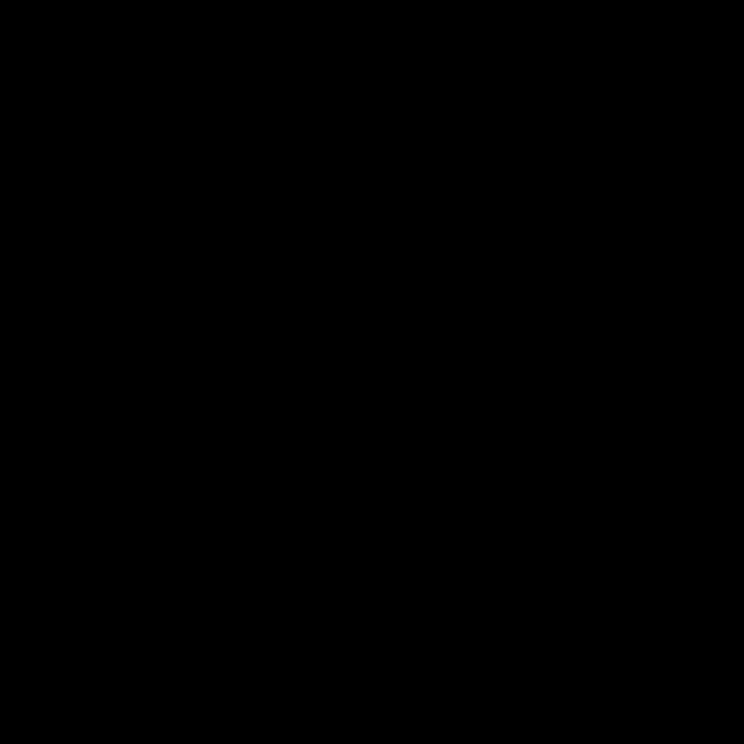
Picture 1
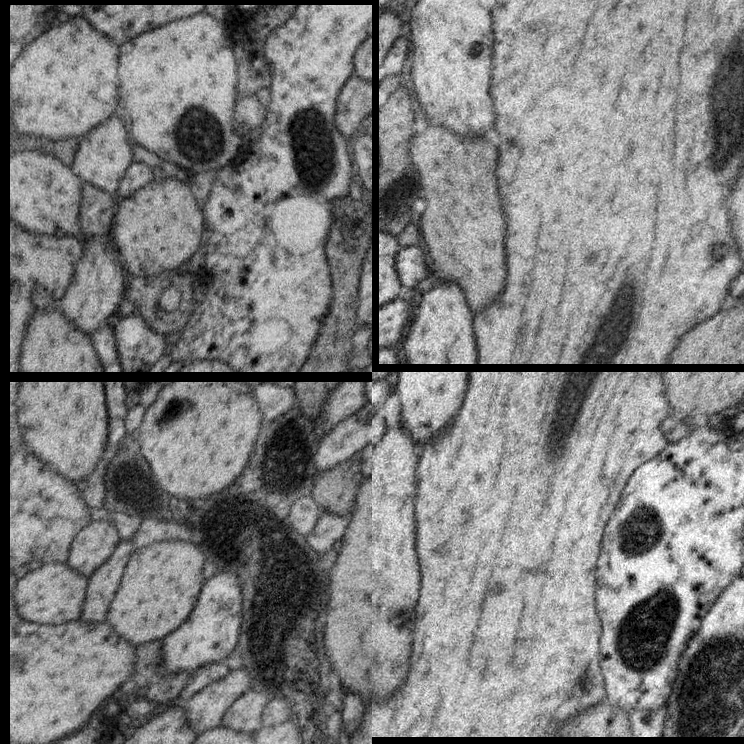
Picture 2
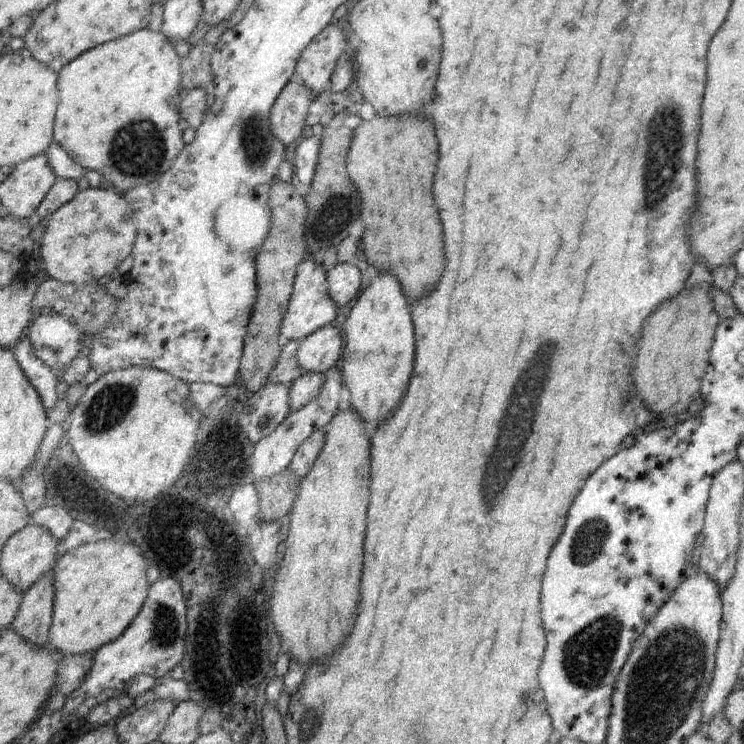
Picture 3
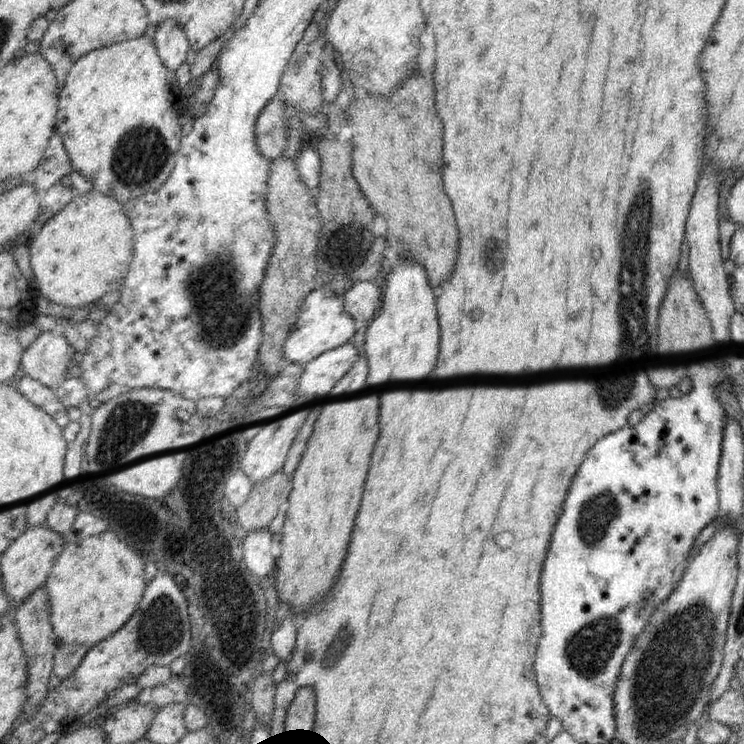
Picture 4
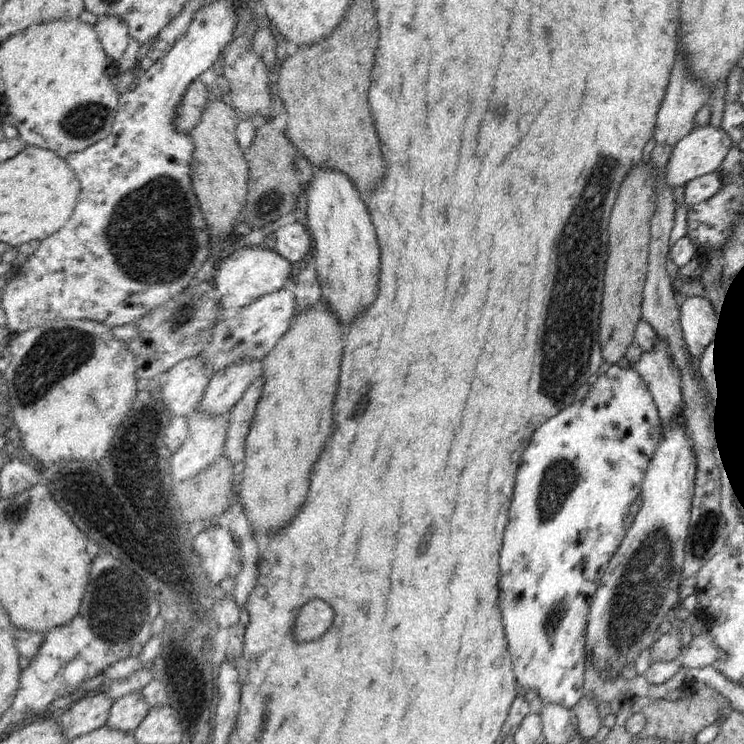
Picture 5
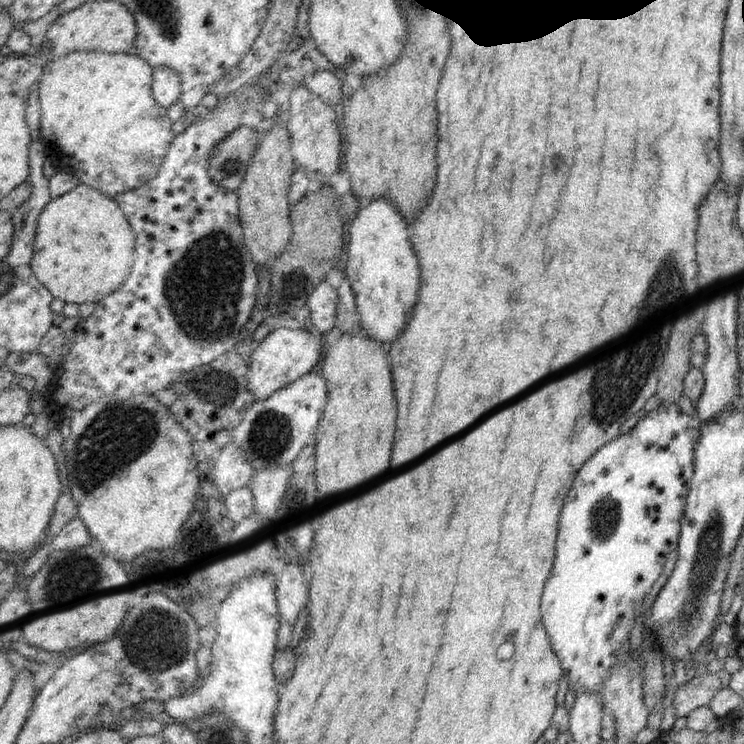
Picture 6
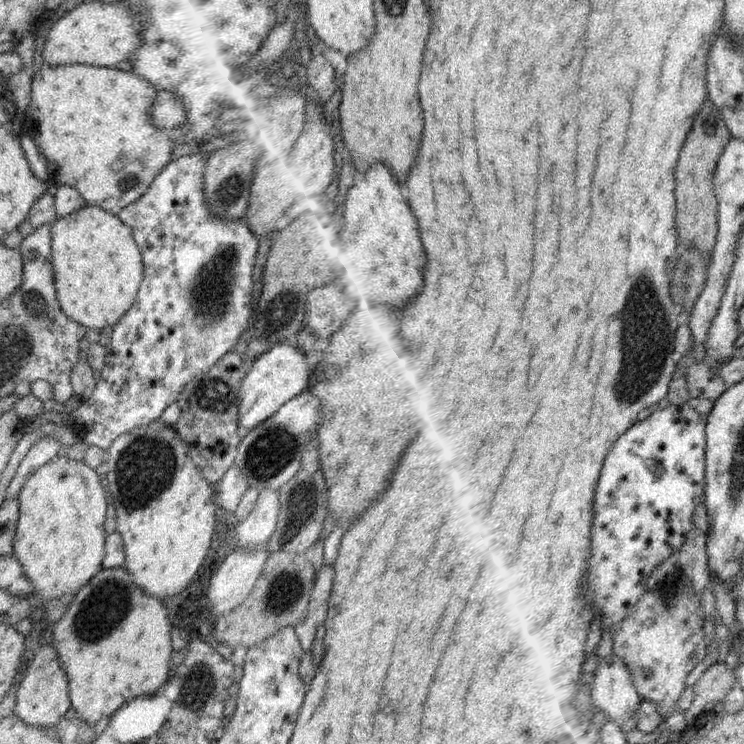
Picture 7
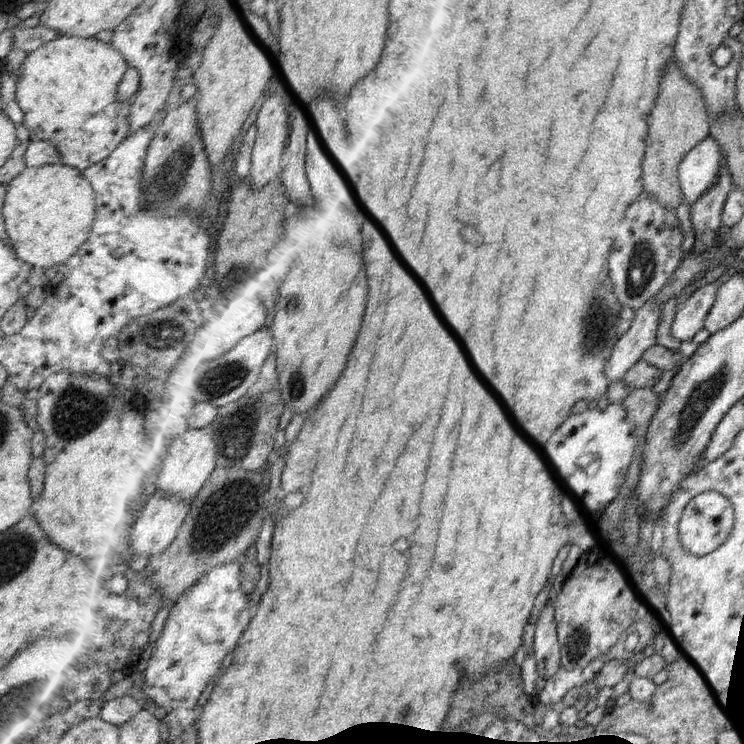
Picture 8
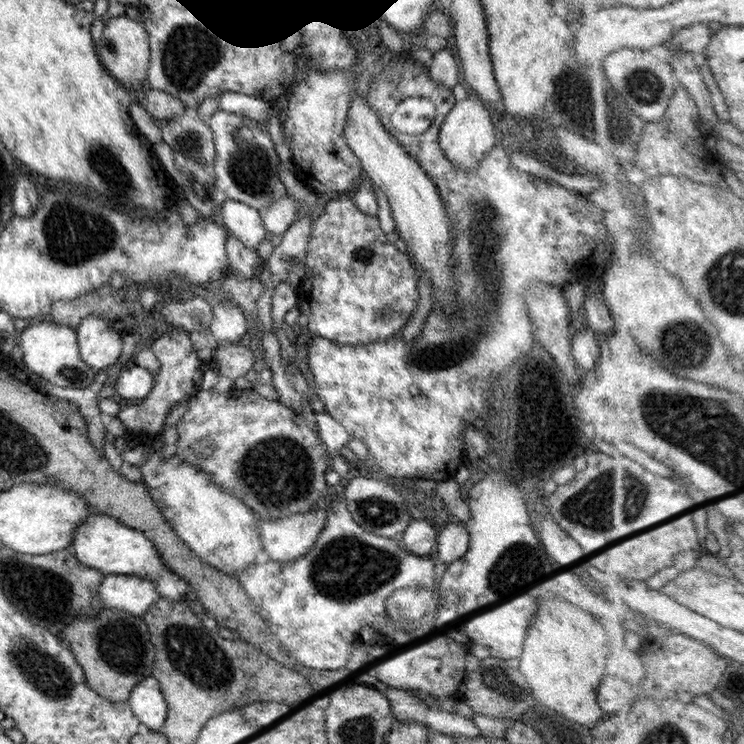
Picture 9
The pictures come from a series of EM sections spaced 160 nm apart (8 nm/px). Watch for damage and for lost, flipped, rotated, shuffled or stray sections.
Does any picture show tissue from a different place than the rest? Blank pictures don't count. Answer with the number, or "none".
9

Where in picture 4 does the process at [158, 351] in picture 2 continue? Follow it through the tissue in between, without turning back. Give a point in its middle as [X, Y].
[48, 362]

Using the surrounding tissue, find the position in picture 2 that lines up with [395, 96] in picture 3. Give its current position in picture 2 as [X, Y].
[446, 86]

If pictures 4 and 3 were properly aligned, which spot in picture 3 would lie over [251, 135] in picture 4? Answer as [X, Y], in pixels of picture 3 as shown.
[254, 127]

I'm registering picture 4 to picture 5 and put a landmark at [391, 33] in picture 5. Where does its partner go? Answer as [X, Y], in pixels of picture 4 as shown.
[447, 70]

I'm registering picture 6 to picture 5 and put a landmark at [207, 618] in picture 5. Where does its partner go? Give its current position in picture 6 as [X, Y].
[252, 666]

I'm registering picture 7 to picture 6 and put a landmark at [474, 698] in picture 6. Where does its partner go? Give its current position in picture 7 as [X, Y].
[491, 707]

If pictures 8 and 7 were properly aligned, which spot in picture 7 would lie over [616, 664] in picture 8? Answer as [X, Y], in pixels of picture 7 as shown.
[697, 680]

